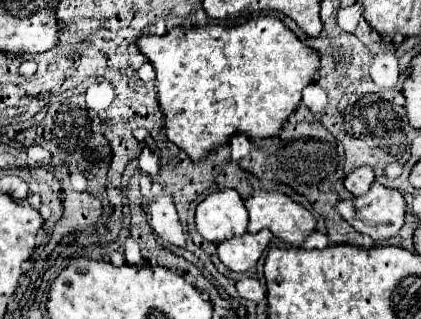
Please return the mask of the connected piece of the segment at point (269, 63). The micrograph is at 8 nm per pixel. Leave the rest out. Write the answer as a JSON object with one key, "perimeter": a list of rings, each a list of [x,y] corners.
{"perimeter":[[[258,16],[238,26],[174,28],[164,36],[144,34],[138,38],[138,48],[156,70],[166,136],[192,160],[202,160],[216,146],[228,144],[234,134],[246,134],[248,138],[278,136],[288,116],[300,106],[302,90],[314,82],[320,68],[318,50],[302,44],[276,16]]]}

